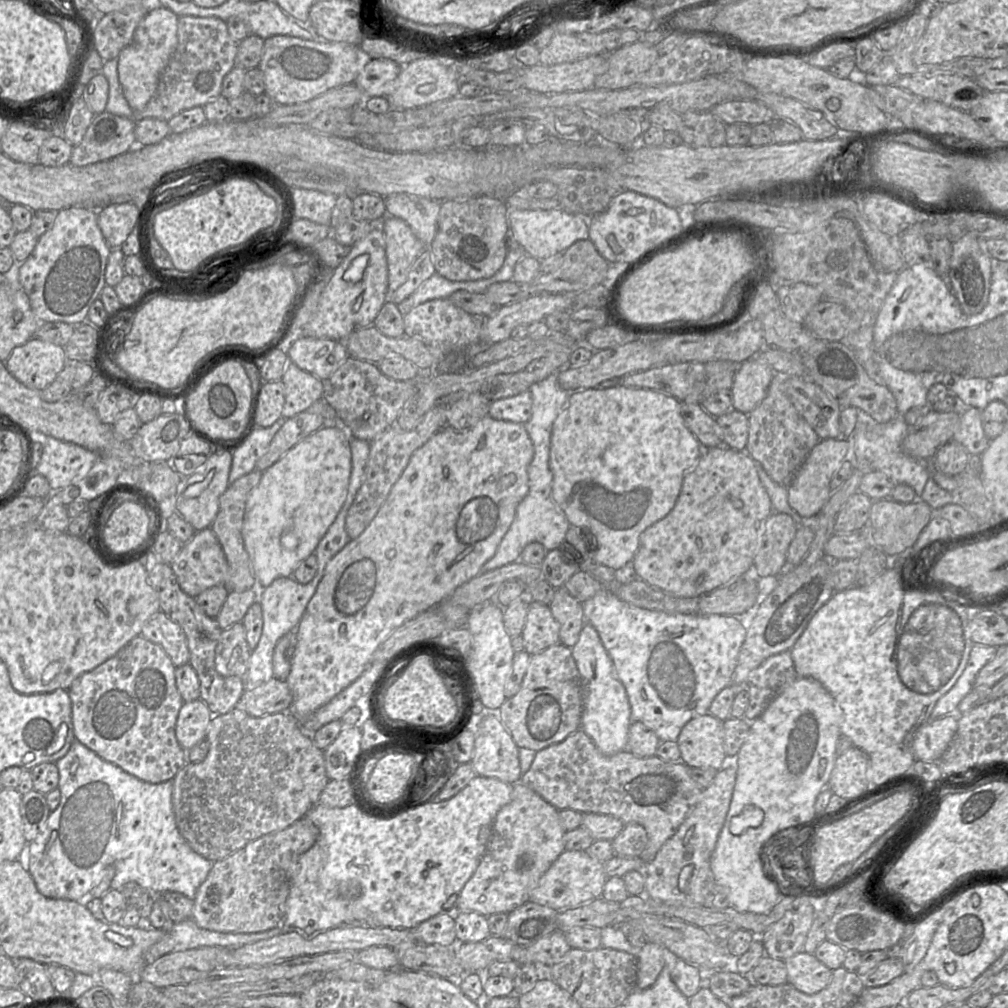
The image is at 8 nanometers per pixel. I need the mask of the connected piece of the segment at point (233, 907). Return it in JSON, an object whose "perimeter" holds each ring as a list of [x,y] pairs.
{"perimeter":[[[303,817],[289,827],[255,839],[226,858],[215,861],[195,899],[179,892],[164,892],[156,899],[169,918],[169,924],[192,919],[200,928],[224,933],[257,933],[279,927],[299,858],[314,845],[318,836],[318,827],[308,817]]]}

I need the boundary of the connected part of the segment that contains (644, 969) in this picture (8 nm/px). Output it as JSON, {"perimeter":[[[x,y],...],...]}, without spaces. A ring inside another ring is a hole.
{"perimeter":[[[647,943],[638,950],[637,990],[651,987],[665,968],[664,947],[656,943]]]}

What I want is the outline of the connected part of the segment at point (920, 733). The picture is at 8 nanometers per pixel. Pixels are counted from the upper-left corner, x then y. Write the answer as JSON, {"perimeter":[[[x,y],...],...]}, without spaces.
{"perimeter":[[[949,714],[918,729],[913,740],[916,760],[937,762],[952,741],[958,728],[958,716]]]}

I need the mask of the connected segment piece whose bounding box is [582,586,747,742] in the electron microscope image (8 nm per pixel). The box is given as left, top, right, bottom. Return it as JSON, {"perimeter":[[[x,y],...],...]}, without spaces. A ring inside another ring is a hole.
{"perimeter":[[[608,586],[582,604],[585,621],[598,632],[614,664],[617,677],[625,687],[631,721],[643,722],[656,733],[661,742],[677,741],[686,723],[709,713],[716,695],[732,683],[732,675],[747,633],[747,628],[736,617],[721,614],[669,614],[639,608],[619,599]]]}

